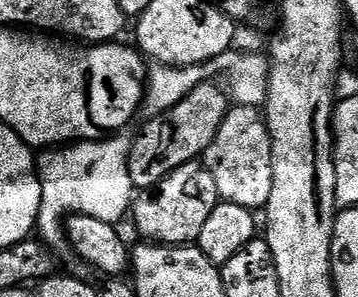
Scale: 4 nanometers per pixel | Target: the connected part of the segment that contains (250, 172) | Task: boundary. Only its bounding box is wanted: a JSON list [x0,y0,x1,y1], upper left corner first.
[204,105,272,211]

